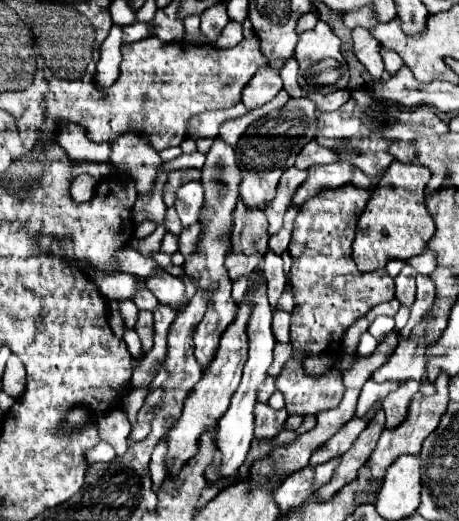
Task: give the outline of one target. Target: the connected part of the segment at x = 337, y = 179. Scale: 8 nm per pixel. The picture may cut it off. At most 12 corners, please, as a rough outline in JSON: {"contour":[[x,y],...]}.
{"contour":[[333,162],[309,168],[291,206],[351,182],[353,166]]}

